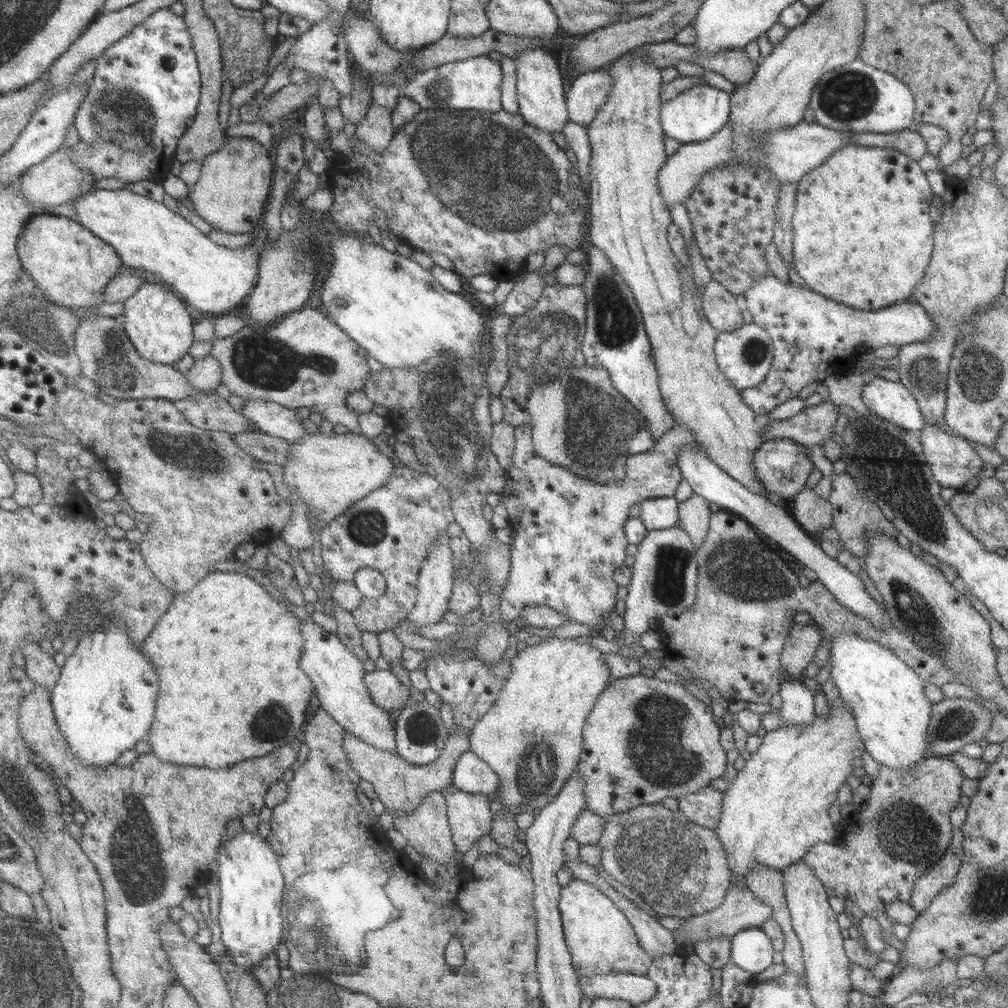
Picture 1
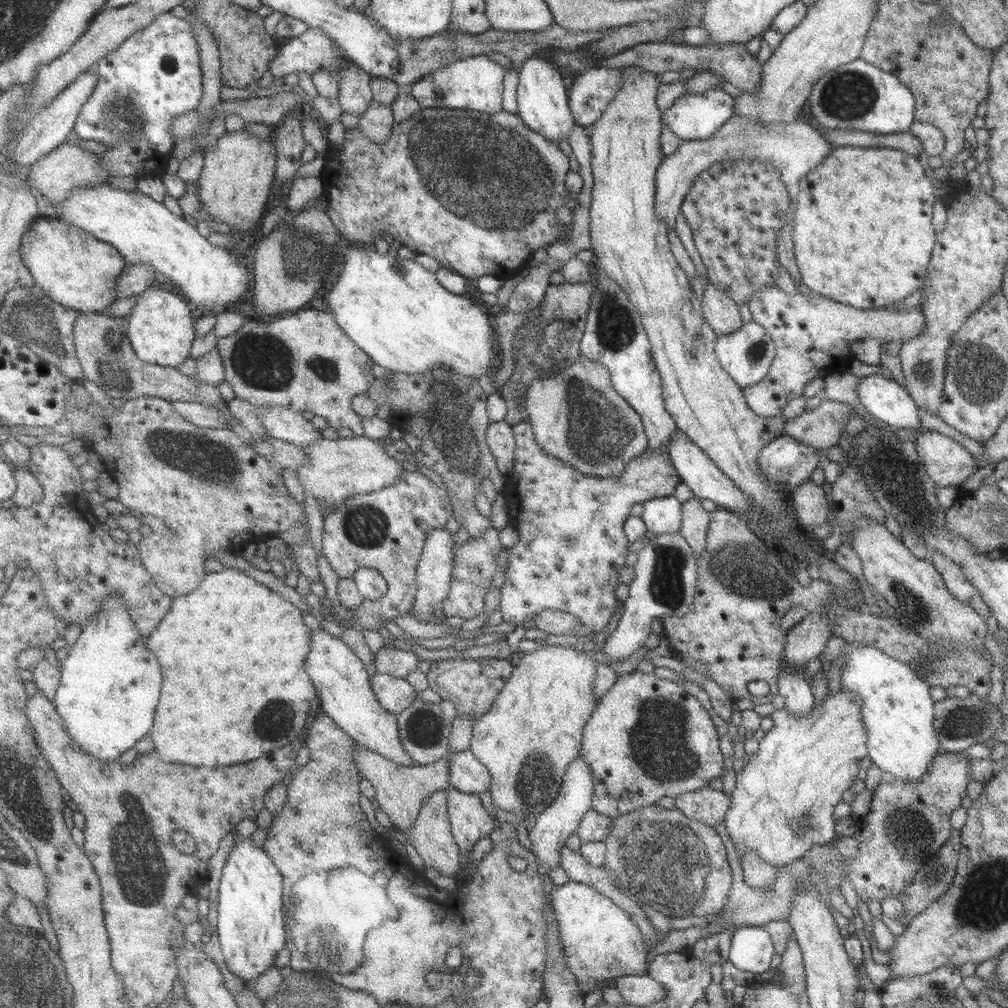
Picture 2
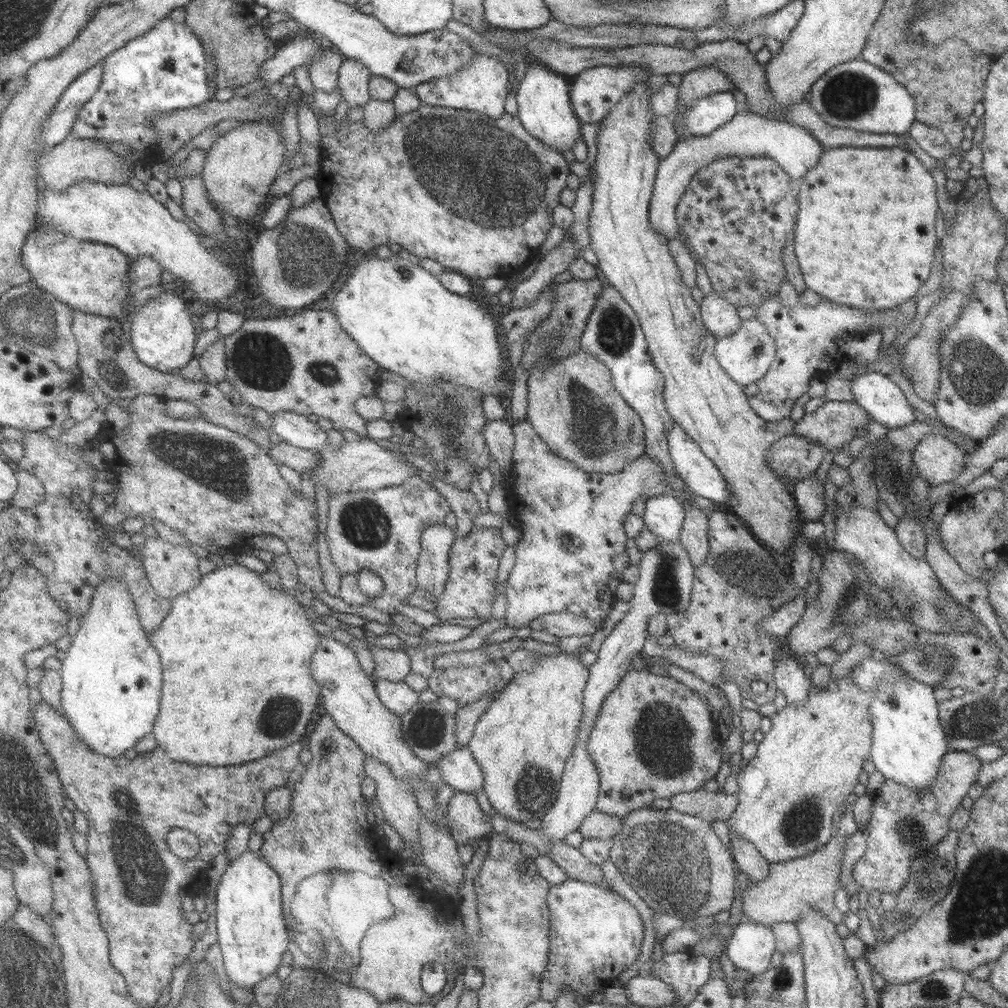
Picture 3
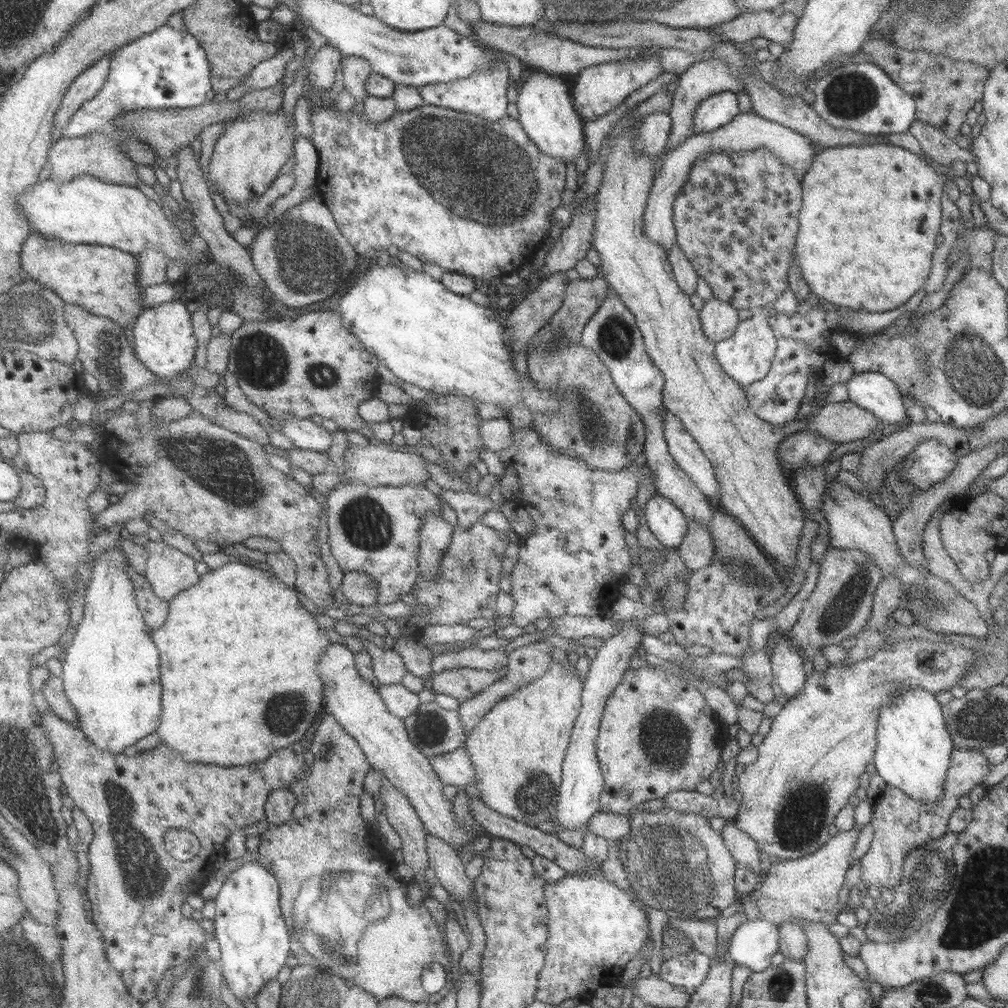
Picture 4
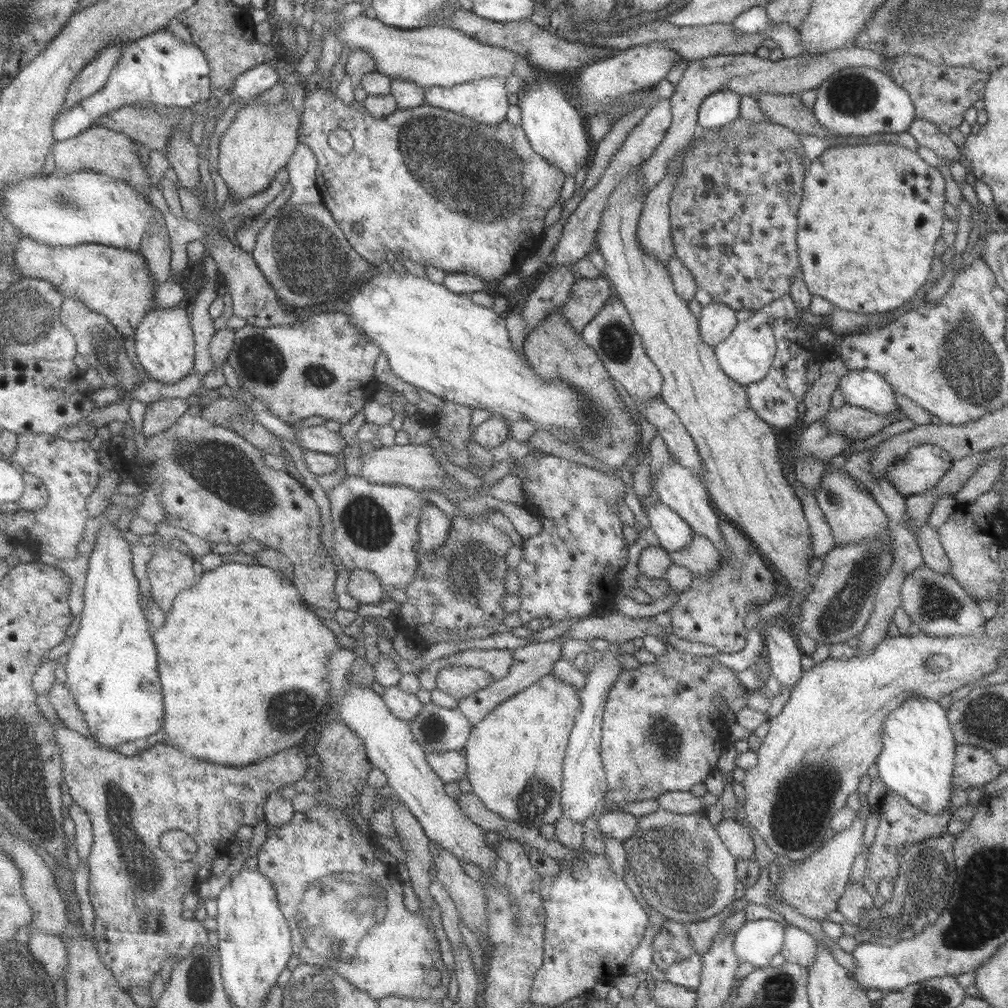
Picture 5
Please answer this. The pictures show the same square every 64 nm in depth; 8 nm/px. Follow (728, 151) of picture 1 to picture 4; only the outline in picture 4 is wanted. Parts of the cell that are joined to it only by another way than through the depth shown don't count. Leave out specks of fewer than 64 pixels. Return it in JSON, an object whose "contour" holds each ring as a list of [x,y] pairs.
{"contour":[[[741,113],[730,124],[726,124],[722,128],[690,136],[667,154],[660,174],[655,177],[645,211],[644,232],[650,240],[662,248],[666,248],[666,252],[670,252],[670,248],[677,244],[677,229],[673,221],[673,202],[688,178],[692,165],[704,155],[709,155],[712,151],[741,151],[766,147],[773,152],[773,155],[779,156],[780,160],[793,168],[793,171],[797,172],[802,180],[816,156],[811,141],[806,135],[780,125],[778,122],[764,119],[755,113]]]}

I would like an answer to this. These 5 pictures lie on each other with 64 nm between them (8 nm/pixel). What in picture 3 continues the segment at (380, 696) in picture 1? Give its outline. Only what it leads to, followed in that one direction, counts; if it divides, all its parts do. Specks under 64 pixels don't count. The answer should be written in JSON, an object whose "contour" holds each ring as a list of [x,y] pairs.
{"contour":[[[377,678],[377,687],[384,704],[398,716],[404,717],[414,710],[420,701],[420,692],[414,690],[406,679],[398,682]]]}

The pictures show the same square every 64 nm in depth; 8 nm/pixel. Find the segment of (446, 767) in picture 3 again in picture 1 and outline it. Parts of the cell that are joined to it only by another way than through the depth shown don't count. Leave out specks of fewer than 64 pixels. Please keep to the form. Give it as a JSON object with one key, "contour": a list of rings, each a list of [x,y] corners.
{"contour":[[[470,750],[456,765],[455,785],[472,794],[497,794],[501,778],[487,760]]]}

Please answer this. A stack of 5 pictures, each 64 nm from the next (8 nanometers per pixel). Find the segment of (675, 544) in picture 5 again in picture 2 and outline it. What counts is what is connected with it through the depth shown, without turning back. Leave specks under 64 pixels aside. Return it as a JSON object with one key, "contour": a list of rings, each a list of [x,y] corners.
{"contour":[[[674,496],[654,498],[644,503],[641,520],[653,535],[674,535],[682,523],[682,502]]]}

